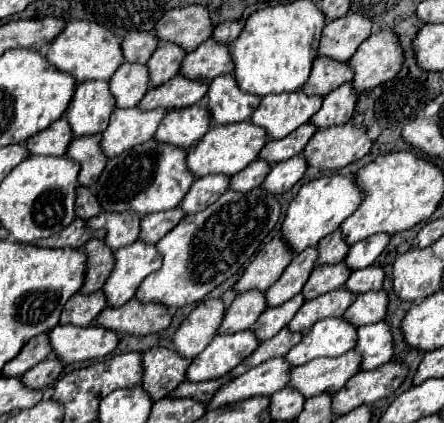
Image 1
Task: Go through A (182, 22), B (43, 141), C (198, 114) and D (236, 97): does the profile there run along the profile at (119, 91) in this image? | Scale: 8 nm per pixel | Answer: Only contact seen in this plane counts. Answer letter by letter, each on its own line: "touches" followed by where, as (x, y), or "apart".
A: apart
B: apart
C: apart
D: apart

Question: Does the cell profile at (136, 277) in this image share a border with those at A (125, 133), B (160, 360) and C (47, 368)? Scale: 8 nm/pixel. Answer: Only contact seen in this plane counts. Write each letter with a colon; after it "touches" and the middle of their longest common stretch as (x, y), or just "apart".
A: apart
B: apart
C: apart

